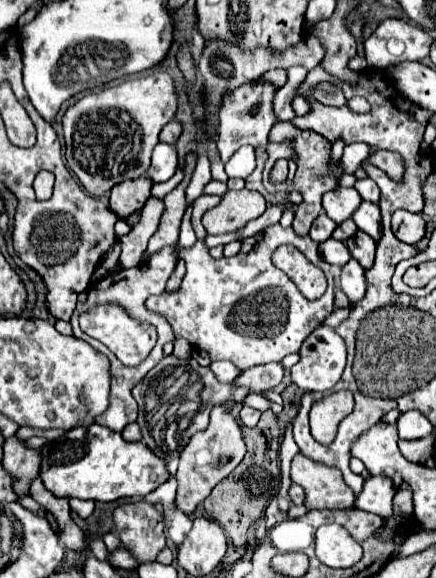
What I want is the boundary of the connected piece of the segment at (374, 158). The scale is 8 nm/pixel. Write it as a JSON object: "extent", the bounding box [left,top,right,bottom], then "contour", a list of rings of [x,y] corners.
{"extent":[366,150,404,180],"contour":[[[382,150],[382,154],[372,154],[366,162],[368,162],[368,164],[376,164],[380,170],[388,172],[388,176],[394,178],[394,180],[400,180],[400,178],[402,178],[402,170],[404,170],[402,158],[398,158],[398,154],[394,154],[394,152]]]}

